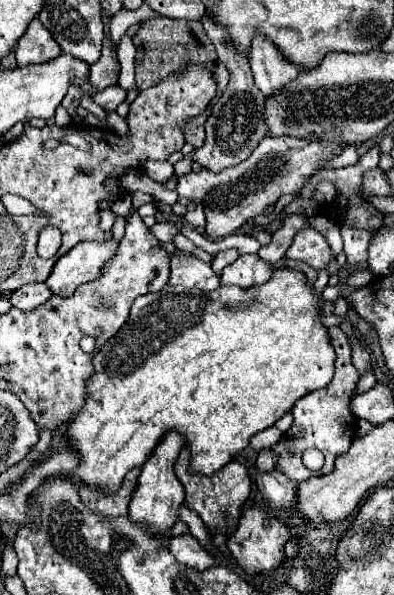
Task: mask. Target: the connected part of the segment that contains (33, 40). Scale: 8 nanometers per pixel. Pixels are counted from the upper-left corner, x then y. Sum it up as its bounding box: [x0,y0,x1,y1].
[16,18,60,68]

